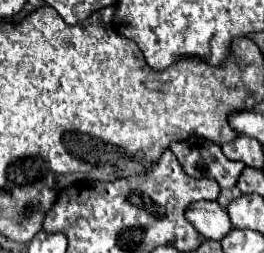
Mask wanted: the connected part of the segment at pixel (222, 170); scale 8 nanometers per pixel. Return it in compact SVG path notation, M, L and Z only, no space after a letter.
M210 141L204 143L172 143L170 151L178 157L180 165L190 177L212 177L222 189L236 187L244 163L230 161L222 149Z

